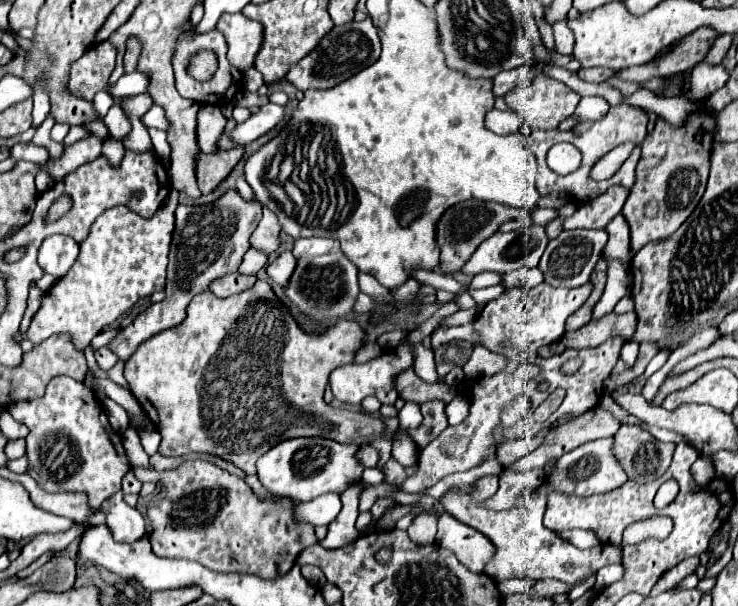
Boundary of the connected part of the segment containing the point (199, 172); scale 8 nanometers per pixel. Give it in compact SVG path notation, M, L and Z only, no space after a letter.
M244 148L218 150L212 154L196 154L196 180L200 184L202 194L210 194L220 180L224 180L236 162L242 158Z

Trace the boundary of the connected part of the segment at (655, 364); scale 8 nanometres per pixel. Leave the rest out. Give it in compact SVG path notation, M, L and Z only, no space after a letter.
M664 348L662 352L658 352L654 358L652 358L652 362L648 364L648 368L646 368L646 376L652 376L656 370L660 370L664 364L666 364L666 360L668 360L668 356L670 356L670 350L668 348Z

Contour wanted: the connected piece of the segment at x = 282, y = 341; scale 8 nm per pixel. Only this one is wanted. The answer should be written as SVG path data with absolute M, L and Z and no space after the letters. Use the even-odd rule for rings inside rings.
M258 280L252 288L230 296L226 300L212 296L212 292L202 292L198 296L192 298L192 302L188 304L188 316L186 320L178 326L178 328L170 328L164 330L152 338L148 338L144 344L140 344L136 348L136 352L128 358L128 362L124 364L124 378L130 386L130 392L136 396L136 400L140 402L142 410L148 414L148 418L152 420L152 424L158 428L162 442L158 452L162 456L182 456L182 454L190 454L190 452L208 452L214 456L220 456L232 464L236 464L238 468L242 468L246 474L256 474L256 460L266 454L270 448L274 448L276 444L280 444L282 440L288 438L300 438L300 436L322 436L322 438L332 438L340 444L370 444L376 436L380 436L380 432L384 430L384 424L380 418L374 418L366 412L344 412L338 408L332 408L324 402L324 390L328 384L328 376L334 368L342 366L342 364L352 364L354 362L354 354L356 348L362 348L366 344L366 332L358 326L358 322L354 322L352 318L342 318L338 320L338 324L330 326L324 334L308 334L304 332L298 322L292 318L290 310L276 298L276 294L272 292L270 284L266 280ZM222 344L222 360L214 360L218 348Z

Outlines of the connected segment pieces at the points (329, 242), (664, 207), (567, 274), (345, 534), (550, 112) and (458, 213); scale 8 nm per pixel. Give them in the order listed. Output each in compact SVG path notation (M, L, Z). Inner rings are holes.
M300 238L294 244L294 256L298 266L286 288L286 296L310 318L336 322L342 316L352 314L354 300L358 296L358 268L342 254L340 242L332 238ZM340 266L340 272L328 272Z
M710 108L690 114L682 126L674 126L664 118L656 120L654 130L642 144L642 158L636 168L636 184L622 208L630 224L630 252L636 254L644 244L672 236L700 202L714 144L716 116Z
M570 230L570 232L562 232L556 240L548 242L548 248L546 248L544 256L540 258L538 268L542 270L544 280L550 286L566 286L566 288L582 286L590 280L592 268L600 260L600 252L602 252L606 242L608 242L606 230Z
M354 484L340 496L342 498L342 510L336 516L336 520L328 526L326 538L320 542L322 548L338 550L338 548L352 544L360 536L354 528L354 522L358 518L358 498L360 498L362 490L364 488L360 484Z
M536 76L536 78L532 78L528 88L526 88L526 84L516 86L512 92L508 92L504 96L504 100L506 100L508 108L518 112L518 116L522 116L522 120L530 128L554 130L554 128L558 128L558 124L564 118L568 118L576 110L578 102L580 102L580 96L576 92L572 92L568 86L564 86L562 82L558 82L558 80L552 80L548 76Z
M466 200L466 202L460 202L460 204L448 208L448 212L438 222L438 230L436 230L436 240L442 250L442 254L440 254L442 272L460 270L466 264L466 260L472 256L472 252L488 236L492 236L502 222L508 222L508 220L510 220L510 208L506 204L498 204L498 202Z

